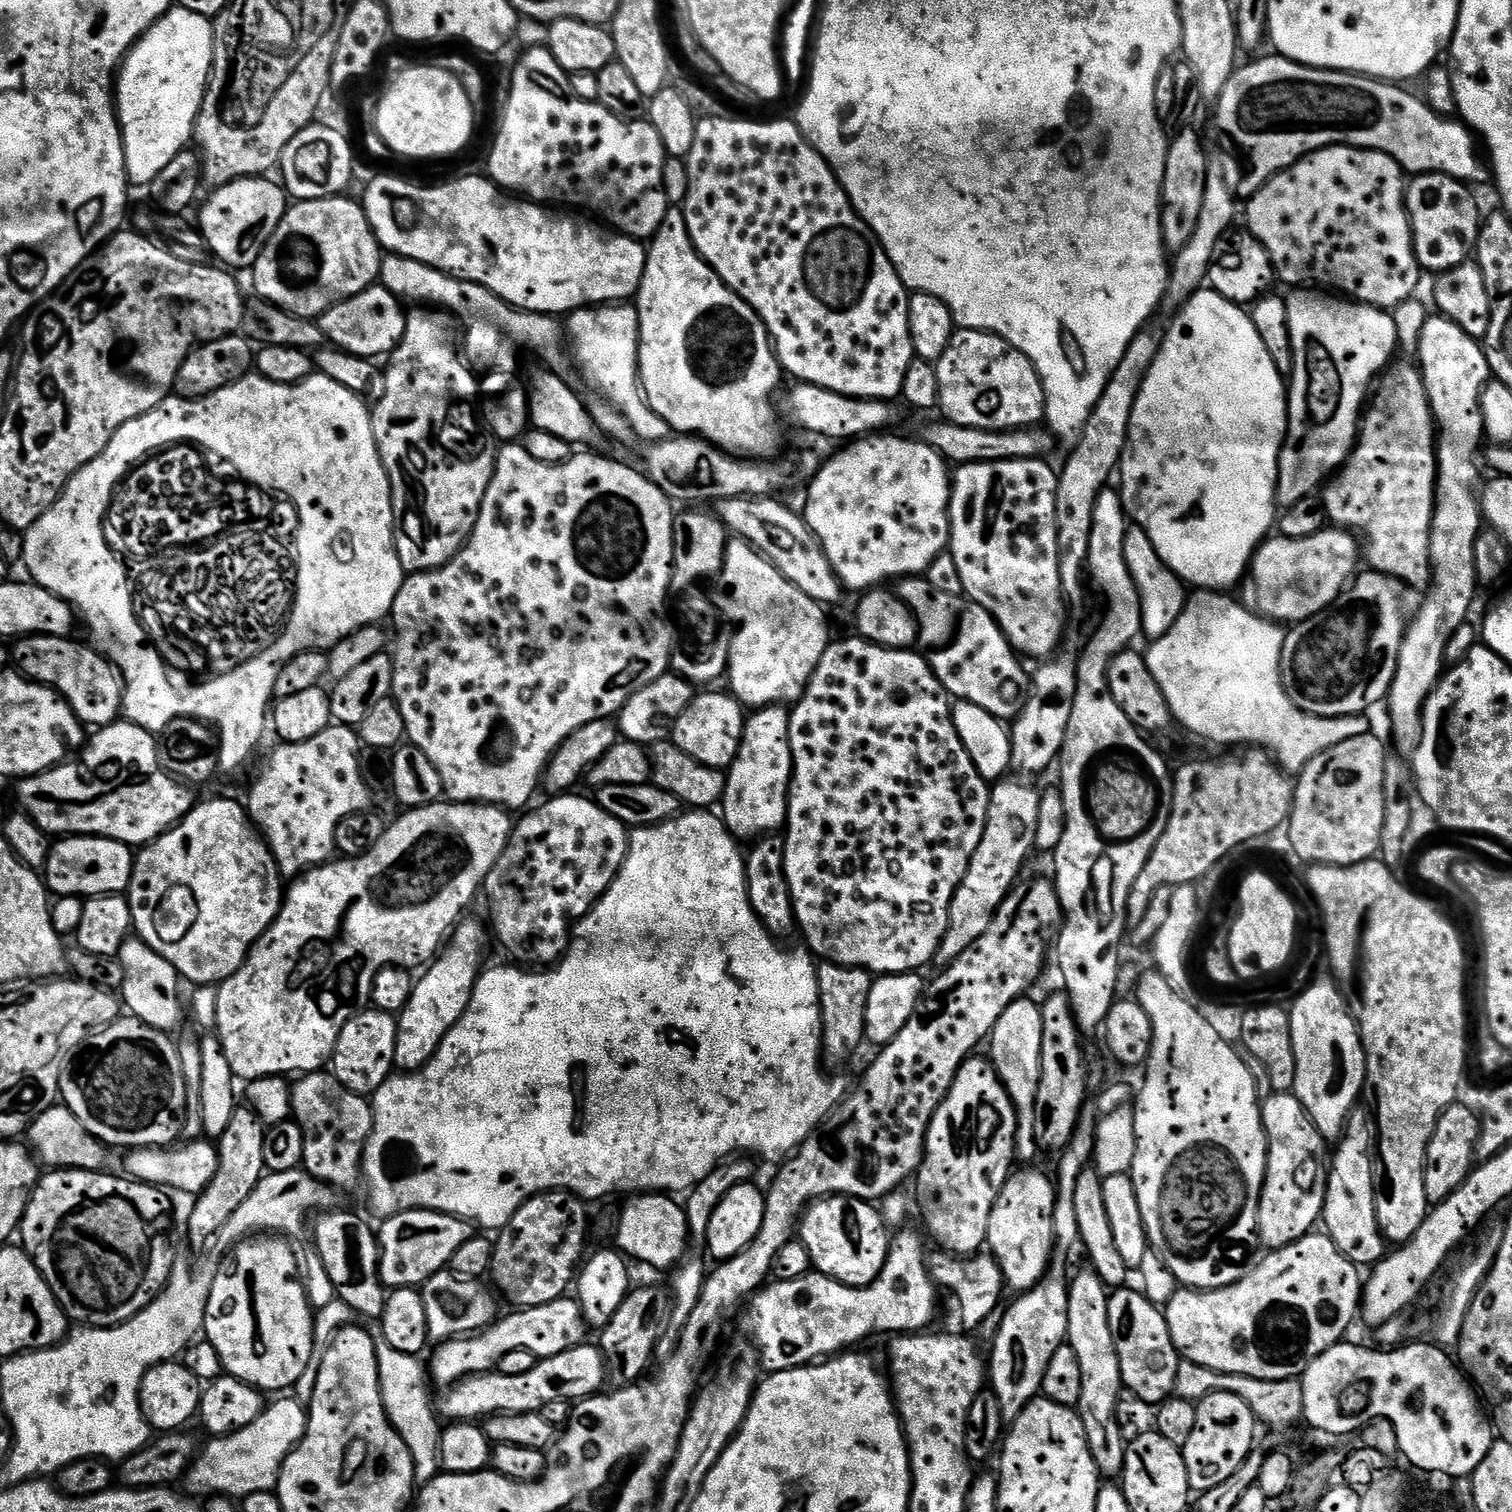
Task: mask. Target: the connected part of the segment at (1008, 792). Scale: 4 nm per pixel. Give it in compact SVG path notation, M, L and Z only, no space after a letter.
M1005 778L993 783L988 797L988 821L980 848L976 851L968 873L950 906L950 918L944 940L940 944L938 960L941 965L949 966L990 926L994 914L1002 902L1017 887L1016 879L1028 860L1028 855L1036 848L1036 827L1038 826L1041 793L1035 792L1023 779Z

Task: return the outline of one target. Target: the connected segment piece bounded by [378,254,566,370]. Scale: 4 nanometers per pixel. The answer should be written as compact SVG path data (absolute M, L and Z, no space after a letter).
M388 254L381 259L380 262L380 274L378 277L379 283L386 289L390 290L395 296L399 296L401 301L409 302L408 300L416 300L412 302L419 302L421 305L424 306L435 306L437 309L440 310L447 310L457 321L460 320L464 323L464 328L468 331L468 352L467 355L471 357L473 356L473 360L470 360L471 367L476 370L480 370L480 367L484 367L484 370L492 370L492 369L500 369L504 370L507 369L509 366L512 366L512 363L516 360L516 348L529 348L532 352L537 352L540 356L545 356L548 360L556 360L560 356L560 347L565 347L566 344L566 332L565 329L562 327L561 321L560 324L555 315L552 314L545 314L542 312L522 312L519 308L511 308L507 302L504 300L499 300L493 292L490 290L486 290L480 284L475 284L473 280L460 280L457 276L451 276L449 272L443 272L442 270L438 270L437 268L431 268L430 266L426 266L422 262L418 262L417 260L411 260L410 258L406 258L405 256L398 256L395 254Z

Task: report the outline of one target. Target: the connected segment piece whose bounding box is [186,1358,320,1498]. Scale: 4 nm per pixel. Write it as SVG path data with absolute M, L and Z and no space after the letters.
M312 1359L310 1366L306 1366L306 1374L302 1374L302 1378L298 1378L294 1395L301 1400L304 1405L300 1405L296 1400L280 1400L284 1398L276 1398L276 1400L267 1405L262 1414L258 1414L258 1418L254 1418L254 1422L250 1422L250 1426L246 1426L242 1430L232 1432L228 1436L218 1436L209 1439L208 1445L199 1449L198 1455L193 1459L187 1473L186 1481L194 1491L208 1492L209 1497L213 1496L230 1496L233 1498L243 1498L250 1494L258 1494L259 1492L271 1492L275 1489L277 1482L280 1480L280 1471L286 1462L286 1458L300 1444L300 1439L306 1434L308 1429L308 1408L311 1405L312 1395L314 1394L314 1382L318 1382L318 1370L320 1369L319 1359Z

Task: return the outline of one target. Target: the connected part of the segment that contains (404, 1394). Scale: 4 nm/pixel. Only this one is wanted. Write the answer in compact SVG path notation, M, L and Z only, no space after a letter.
M380 1350L377 1351L376 1357L378 1358L378 1374L382 1390L382 1406L386 1410L388 1421L394 1426L394 1430L398 1430L402 1442L406 1442L406 1450L410 1450L410 1458L414 1458L414 1474L417 1485L426 1485L442 1472L440 1467L442 1424L438 1419L434 1400L432 1404L433 1389L430 1387L429 1369L426 1367L425 1361L423 1364L420 1356Z

